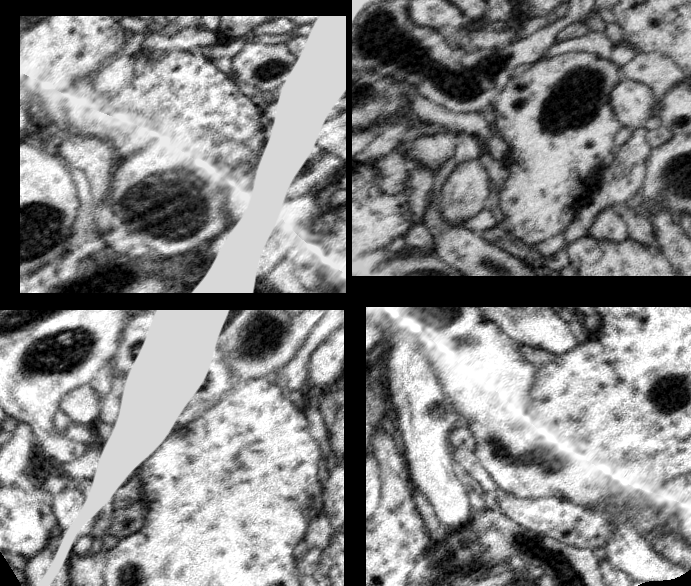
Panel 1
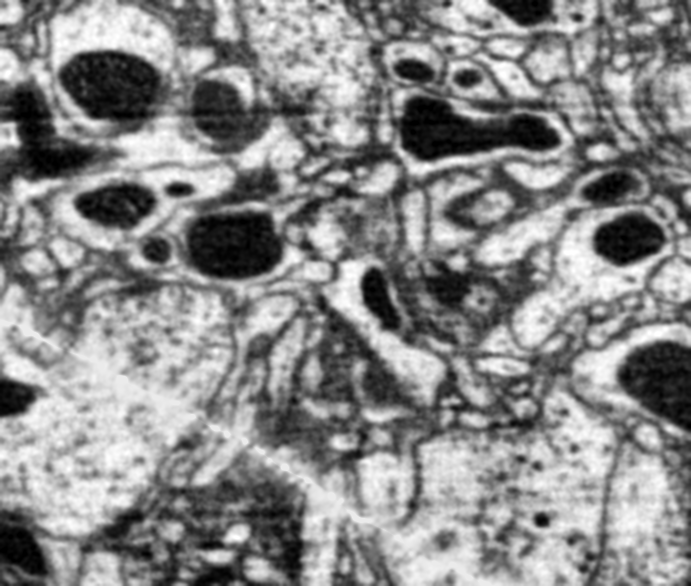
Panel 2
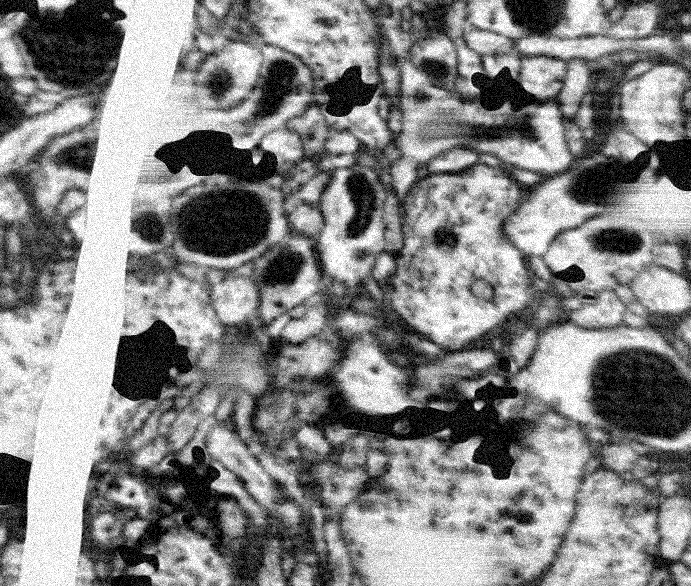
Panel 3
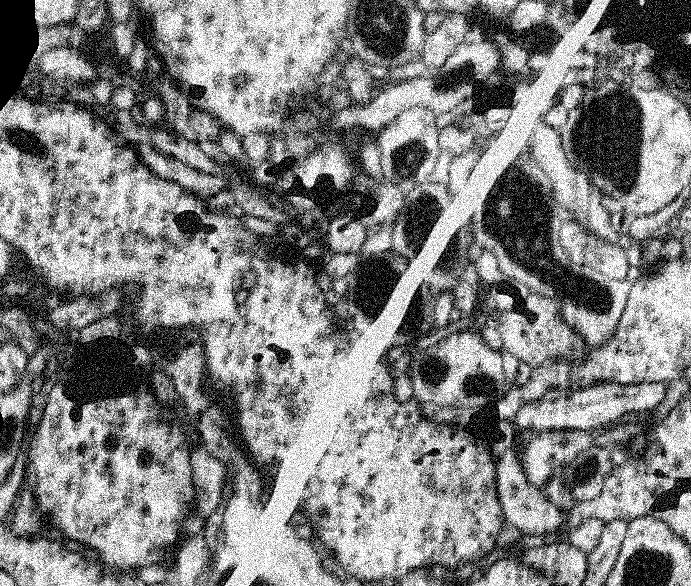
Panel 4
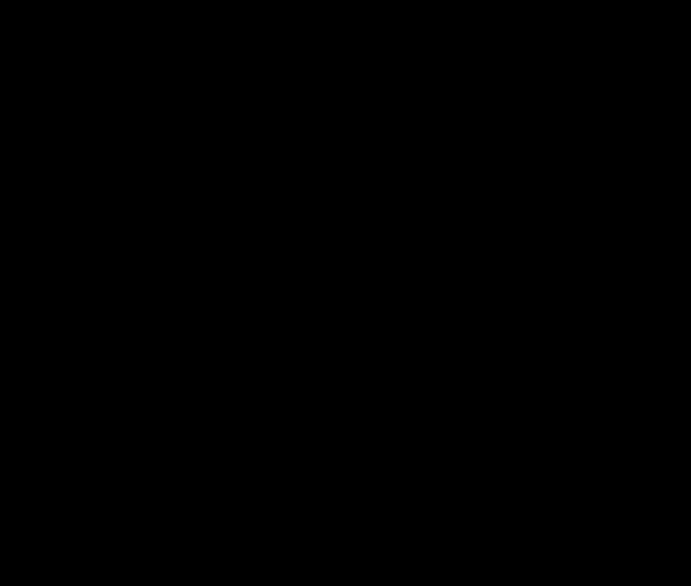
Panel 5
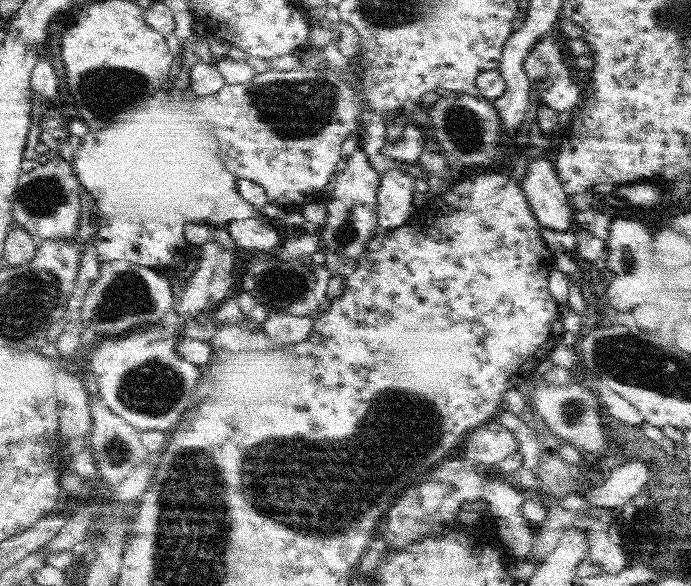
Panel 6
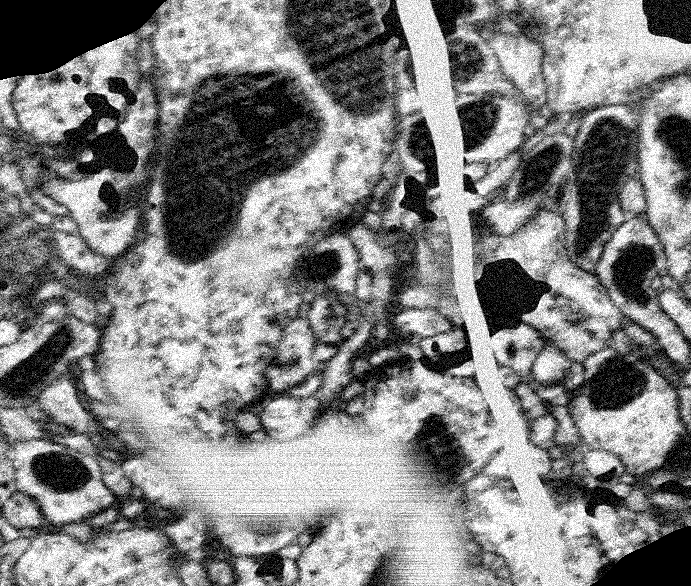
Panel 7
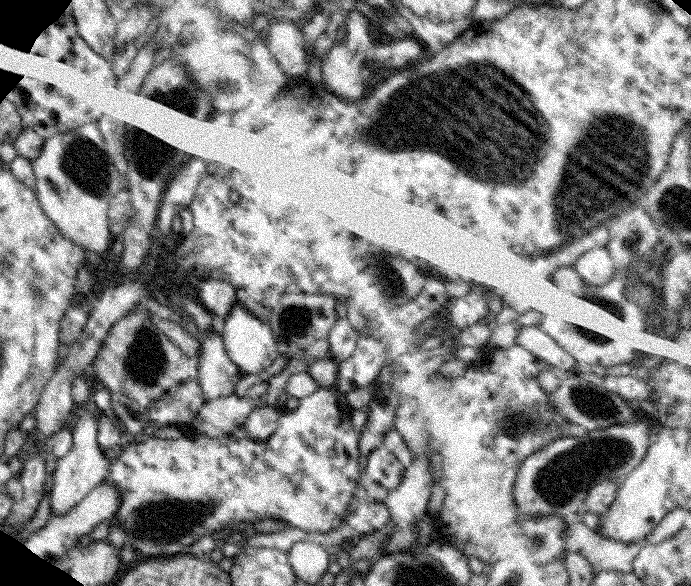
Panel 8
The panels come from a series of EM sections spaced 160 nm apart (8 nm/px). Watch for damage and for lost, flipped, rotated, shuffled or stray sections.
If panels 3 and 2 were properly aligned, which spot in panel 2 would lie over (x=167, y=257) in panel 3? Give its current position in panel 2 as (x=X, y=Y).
(x=179, y=289)

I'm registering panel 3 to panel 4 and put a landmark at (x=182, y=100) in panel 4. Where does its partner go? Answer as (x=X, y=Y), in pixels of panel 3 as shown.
(x=110, y=469)

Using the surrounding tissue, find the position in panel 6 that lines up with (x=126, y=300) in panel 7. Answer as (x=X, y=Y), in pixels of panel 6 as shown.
(x=494, y=386)

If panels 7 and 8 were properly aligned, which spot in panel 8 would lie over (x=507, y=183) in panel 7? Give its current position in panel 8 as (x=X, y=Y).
(x=542, y=384)

